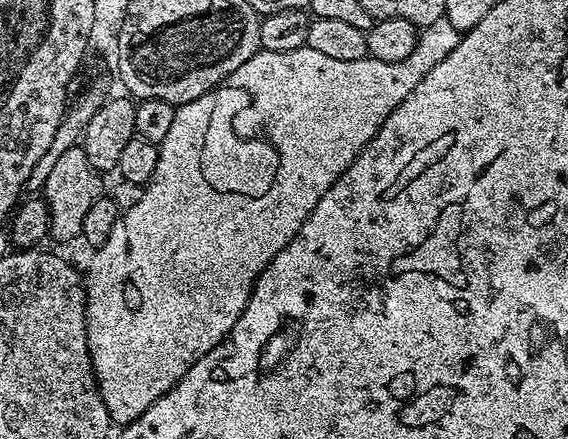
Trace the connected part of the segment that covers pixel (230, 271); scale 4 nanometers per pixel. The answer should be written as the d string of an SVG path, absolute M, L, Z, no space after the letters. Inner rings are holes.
M445 19L425 26L418 34L418 42L408 55L408 59L400 59L400 63L384 63L372 56L345 61L344 59L331 59L320 51L312 51L305 47L296 51L268 51L262 49L248 63L236 67L232 75L228 75L221 85L212 91L200 95L200 99L192 99L192 103L177 106L172 119L172 127L168 135L164 135L161 145L158 146L158 162L152 179L143 188L140 203L136 207L128 207L118 214L118 222L114 228L114 236L109 237L104 245L97 246L98 261L90 265L88 273L88 351L94 368L94 378L98 381L98 390L104 397L104 407L108 407L111 422L122 421L129 423L140 419L156 399L160 399L171 389L212 347L232 331L232 327L240 319L248 299L254 290L256 279L288 247L288 243L298 234L302 224L312 215L316 203L324 199L324 191L344 175L347 167L360 155L360 151L380 131L384 119L412 95L416 83L445 59L456 51L460 40L460 31L452 27Z

